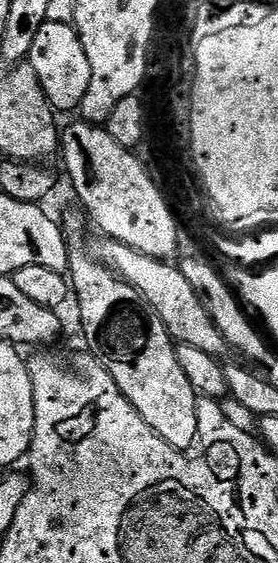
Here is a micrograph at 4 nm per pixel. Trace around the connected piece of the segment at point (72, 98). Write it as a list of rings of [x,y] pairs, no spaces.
[[[45,21],[35,35],[35,43],[31,43],[27,63],[35,67],[35,75],[39,75],[39,83],[54,110],[62,109],[65,113],[80,110],[83,95],[87,95],[87,83],[91,83],[91,63],[87,63],[87,51],[83,51],[73,25]]]

